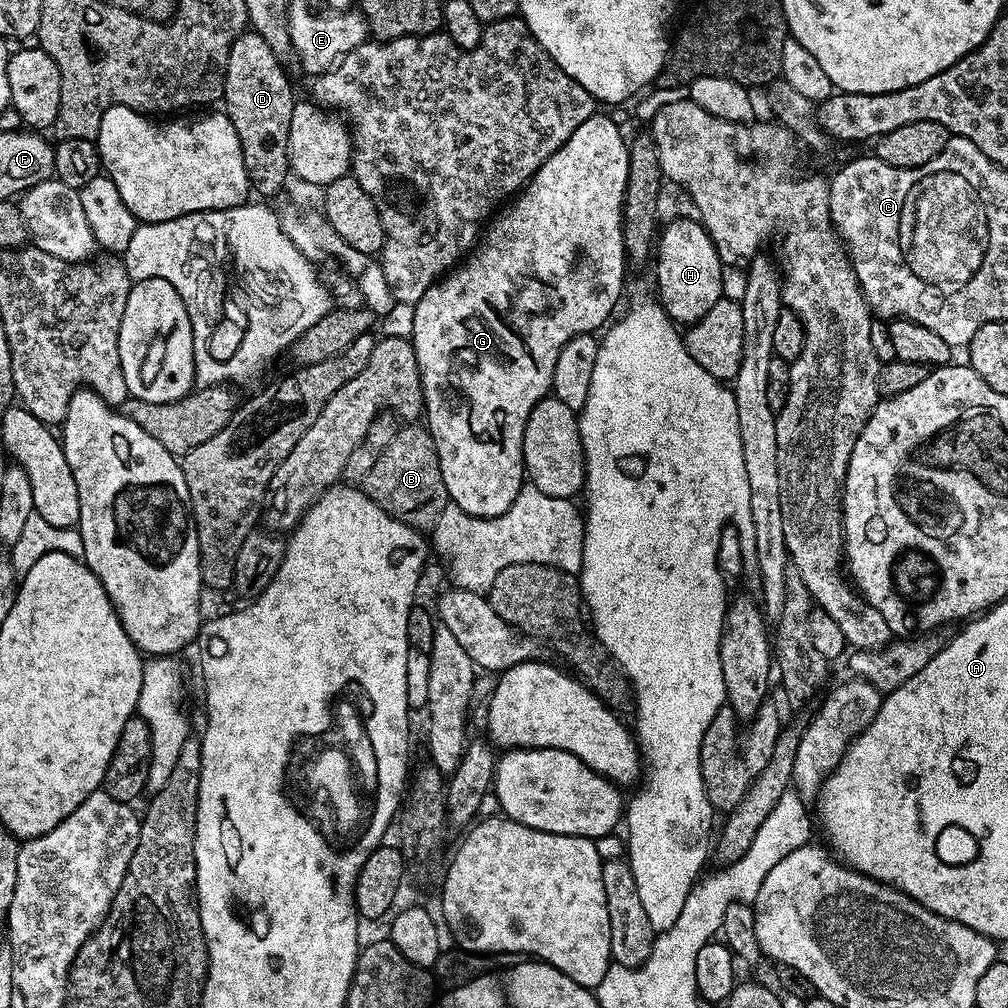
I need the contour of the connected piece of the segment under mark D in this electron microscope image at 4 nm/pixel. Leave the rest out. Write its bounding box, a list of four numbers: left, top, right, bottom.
[222,30,292,197]

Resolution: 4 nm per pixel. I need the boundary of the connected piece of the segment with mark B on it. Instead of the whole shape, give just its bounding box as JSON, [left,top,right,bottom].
[362,427,450,530]

